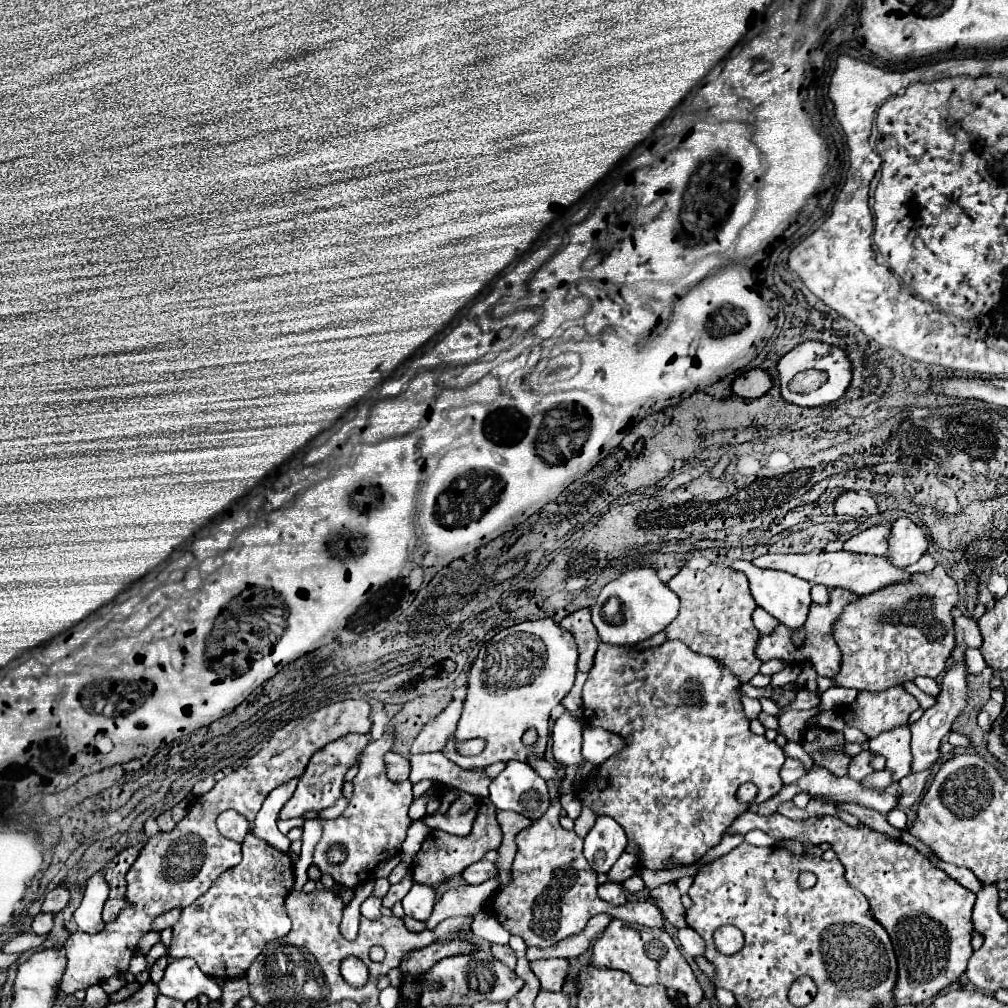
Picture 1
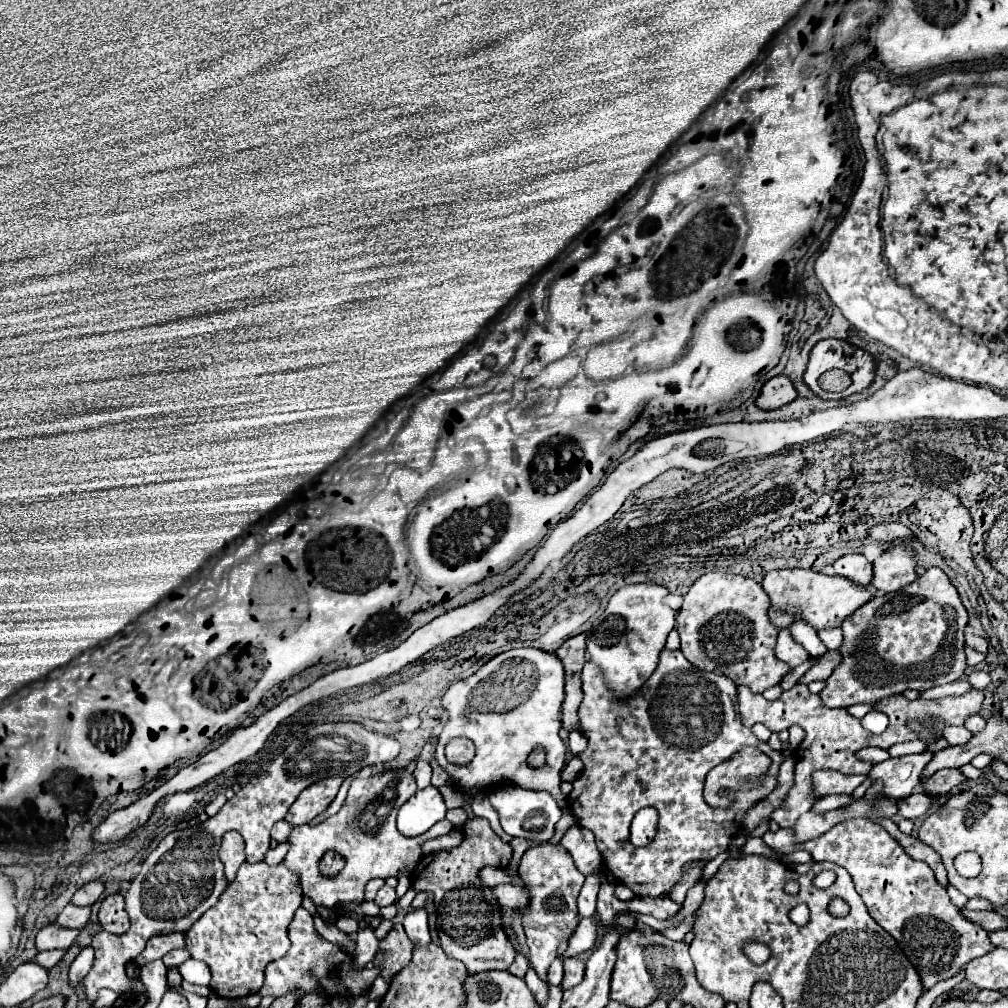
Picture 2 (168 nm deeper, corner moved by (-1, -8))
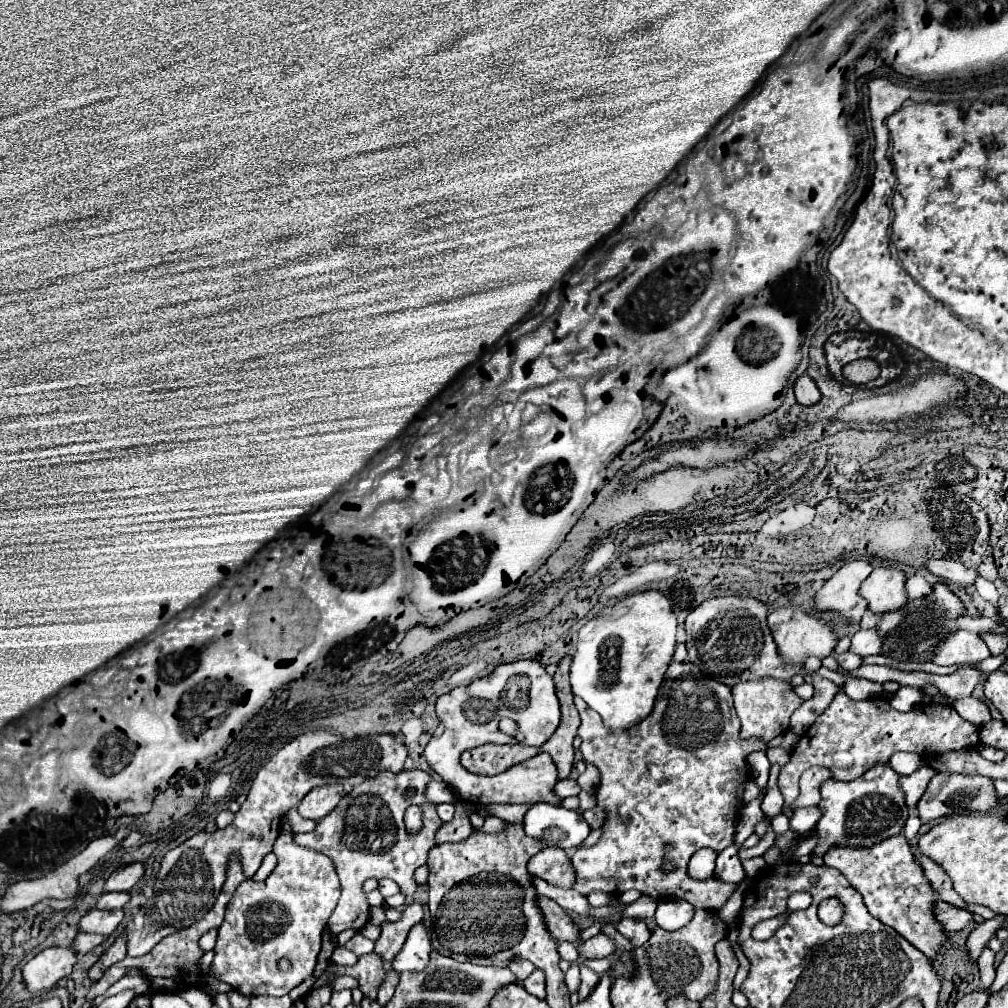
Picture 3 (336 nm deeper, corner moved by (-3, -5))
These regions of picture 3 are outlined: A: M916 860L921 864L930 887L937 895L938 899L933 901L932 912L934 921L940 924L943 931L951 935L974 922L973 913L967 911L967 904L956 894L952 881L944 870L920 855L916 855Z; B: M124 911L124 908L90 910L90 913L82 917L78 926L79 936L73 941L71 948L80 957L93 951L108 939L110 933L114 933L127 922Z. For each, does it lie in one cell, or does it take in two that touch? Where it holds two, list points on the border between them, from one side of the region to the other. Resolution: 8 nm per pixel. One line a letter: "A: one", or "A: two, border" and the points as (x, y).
A: two, border (938, 899), (956, 907), (966, 908)
B: two, border (79, 932), (103, 933), (106, 936)

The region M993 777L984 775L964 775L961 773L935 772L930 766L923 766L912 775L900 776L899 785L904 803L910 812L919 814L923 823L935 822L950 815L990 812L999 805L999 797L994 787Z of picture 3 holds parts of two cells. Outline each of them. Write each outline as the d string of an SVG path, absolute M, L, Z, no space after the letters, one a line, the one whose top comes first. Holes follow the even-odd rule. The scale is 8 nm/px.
M923 766L912 775L900 776L899 785L903 794L904 803L909 807L910 812L914 812L918 802L924 792L928 782L935 775L935 770L930 766Z
M940 773L930 779L926 792L921 796L915 812L919 814L923 823L935 822L950 815L976 814L976 812L990 812L999 805L999 797L994 787L993 777L984 775L964 775L961 773Z

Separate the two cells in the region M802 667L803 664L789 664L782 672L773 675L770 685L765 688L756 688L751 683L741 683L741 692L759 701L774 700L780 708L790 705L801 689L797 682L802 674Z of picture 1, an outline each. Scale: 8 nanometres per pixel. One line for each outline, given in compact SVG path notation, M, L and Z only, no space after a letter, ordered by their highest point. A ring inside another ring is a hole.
M803 664L788 665L785 669L772 676L770 686L780 687L789 683L797 683L802 674Z
M741 683L740 689L749 698L759 701L760 699L774 700L782 708L794 701L794 698L801 689L800 687L798 683L789 683L780 687L768 685L765 688L756 688L751 683Z

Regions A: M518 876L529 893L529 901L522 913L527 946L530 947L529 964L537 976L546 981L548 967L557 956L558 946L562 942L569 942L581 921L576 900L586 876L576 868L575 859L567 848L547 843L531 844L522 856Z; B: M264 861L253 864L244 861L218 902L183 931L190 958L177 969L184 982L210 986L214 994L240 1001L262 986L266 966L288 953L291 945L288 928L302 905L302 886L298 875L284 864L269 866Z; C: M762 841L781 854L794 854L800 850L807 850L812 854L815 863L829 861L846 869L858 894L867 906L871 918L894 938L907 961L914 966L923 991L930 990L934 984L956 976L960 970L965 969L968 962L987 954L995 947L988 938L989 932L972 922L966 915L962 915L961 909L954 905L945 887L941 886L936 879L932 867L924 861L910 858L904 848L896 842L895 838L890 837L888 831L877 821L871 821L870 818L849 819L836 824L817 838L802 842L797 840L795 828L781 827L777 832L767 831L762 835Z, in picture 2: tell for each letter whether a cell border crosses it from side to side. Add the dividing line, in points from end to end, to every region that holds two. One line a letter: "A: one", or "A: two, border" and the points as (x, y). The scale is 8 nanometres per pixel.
A: one
B: two, border (190, 957), (201, 960), (207, 966), (210, 973), (209, 985)
C: one

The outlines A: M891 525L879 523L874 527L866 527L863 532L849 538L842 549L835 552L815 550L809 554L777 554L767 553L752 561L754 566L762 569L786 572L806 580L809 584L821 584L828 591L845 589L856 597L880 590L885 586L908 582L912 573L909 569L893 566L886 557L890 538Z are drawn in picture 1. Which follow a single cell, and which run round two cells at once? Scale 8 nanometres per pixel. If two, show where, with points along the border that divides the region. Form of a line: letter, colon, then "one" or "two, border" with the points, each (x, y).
A: two, border (843, 550), (870, 555), (885, 555)

